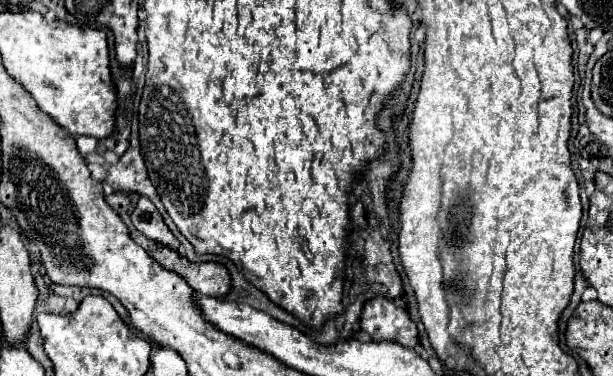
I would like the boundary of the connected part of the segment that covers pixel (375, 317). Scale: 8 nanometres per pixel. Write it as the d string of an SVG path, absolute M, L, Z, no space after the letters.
M382 296L364 304L360 326L372 336L372 340L392 340L406 348L414 348L418 344L418 330L410 314Z

